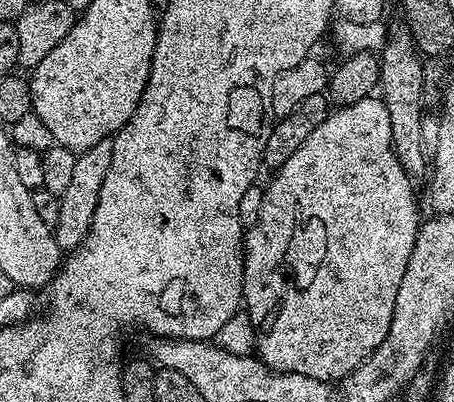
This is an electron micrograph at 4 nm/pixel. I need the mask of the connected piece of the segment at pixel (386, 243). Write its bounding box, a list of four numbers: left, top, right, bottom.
[242,97,420,381]

